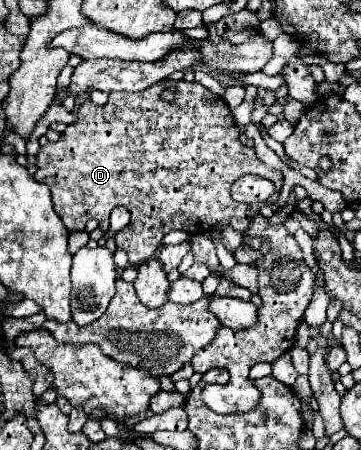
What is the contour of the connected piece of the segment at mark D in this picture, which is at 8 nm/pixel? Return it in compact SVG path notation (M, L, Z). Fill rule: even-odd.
M165 79L139 93L115 91L109 93L109 101L103 107L85 101L79 107L77 117L79 121L67 125L61 141L47 143L39 149L35 181L49 185L55 211L69 231L85 231L85 223L89 219L109 219L109 213L115 207L129 209L131 223L123 231L115 233L115 239L117 247L129 253L129 263L133 267L151 259L159 249L161 239L173 229L205 233L233 227L243 233L257 215L257 209L231 199L231 185L241 175L261 175L275 183L275 191L281 191L283 187L283 173L265 167L257 159L255 149L241 145L239 127L235 125L227 103L223 103L223 107L215 107L215 95L197 81L185 83ZM165 89L173 89L179 99L171 103L163 101L161 93Z

